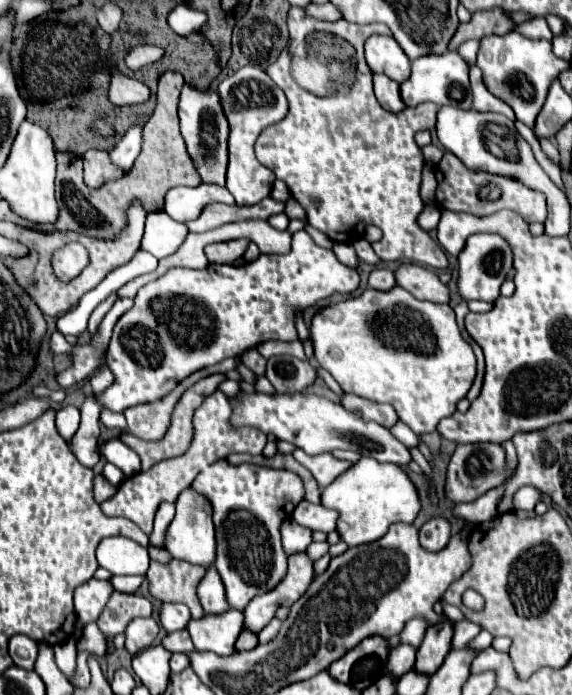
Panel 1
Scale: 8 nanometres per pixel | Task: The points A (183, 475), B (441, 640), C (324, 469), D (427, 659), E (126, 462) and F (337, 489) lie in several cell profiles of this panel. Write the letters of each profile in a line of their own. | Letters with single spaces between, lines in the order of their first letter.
A
B D
C
E
F

